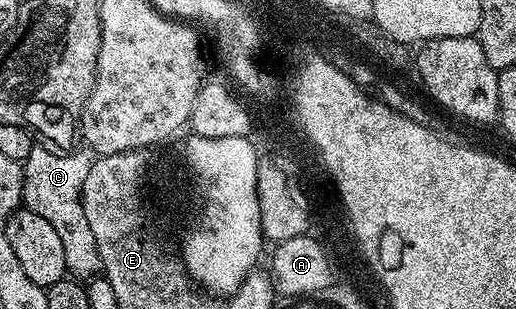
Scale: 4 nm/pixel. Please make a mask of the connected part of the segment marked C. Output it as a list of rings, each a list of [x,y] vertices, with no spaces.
[[[43,143],[32,144],[23,165],[23,205],[29,211],[41,215],[41,219],[46,219],[56,229],[65,247],[68,274],[75,279],[90,279],[101,269],[97,239],[93,239],[93,231],[85,220],[83,206],[83,184],[85,175],[89,175],[93,157],[83,147],[76,153],[67,152],[71,151],[56,151]]]

